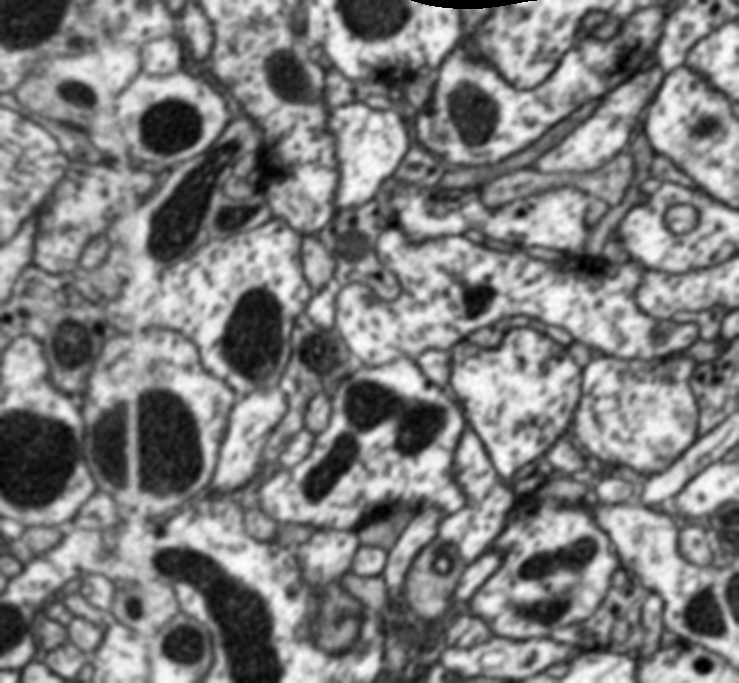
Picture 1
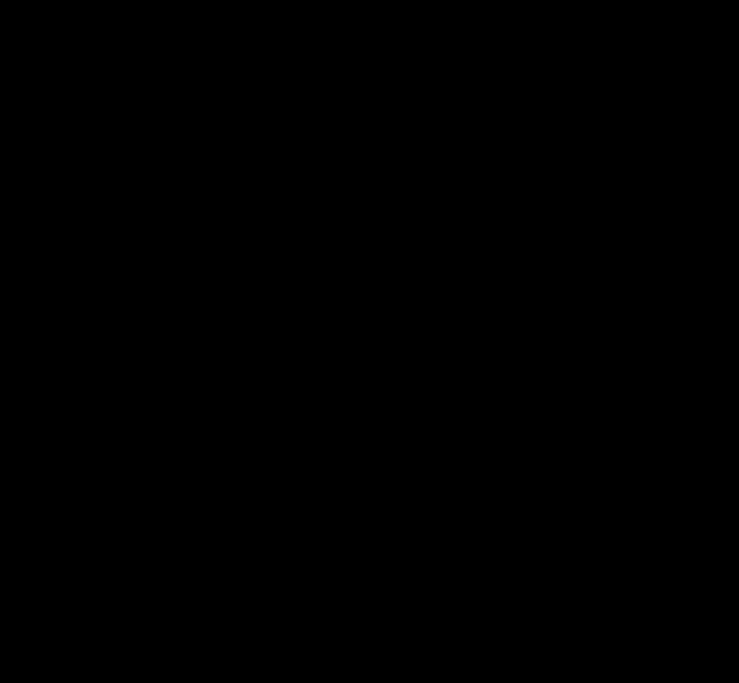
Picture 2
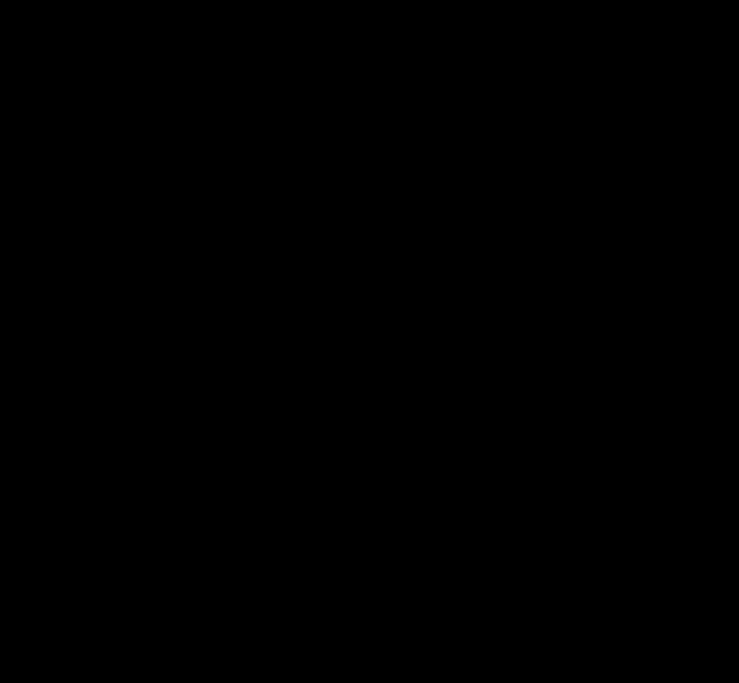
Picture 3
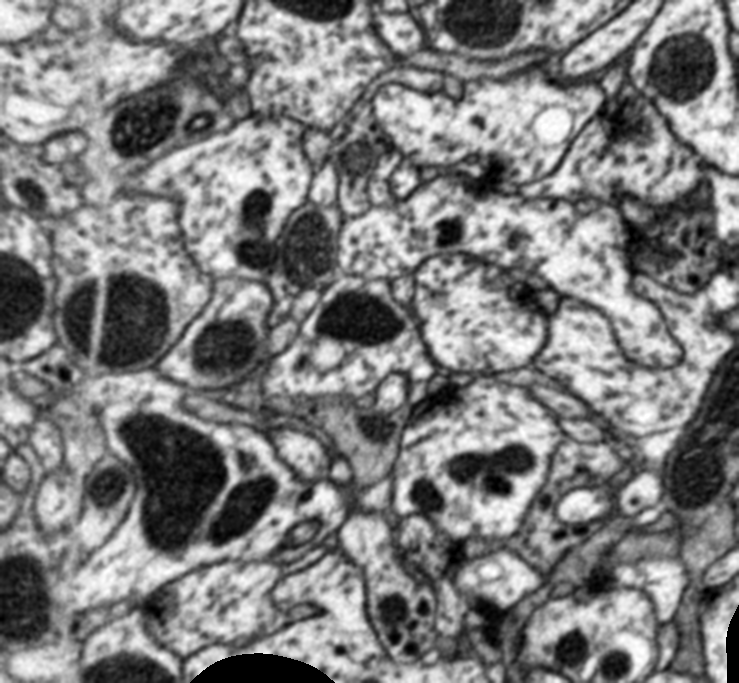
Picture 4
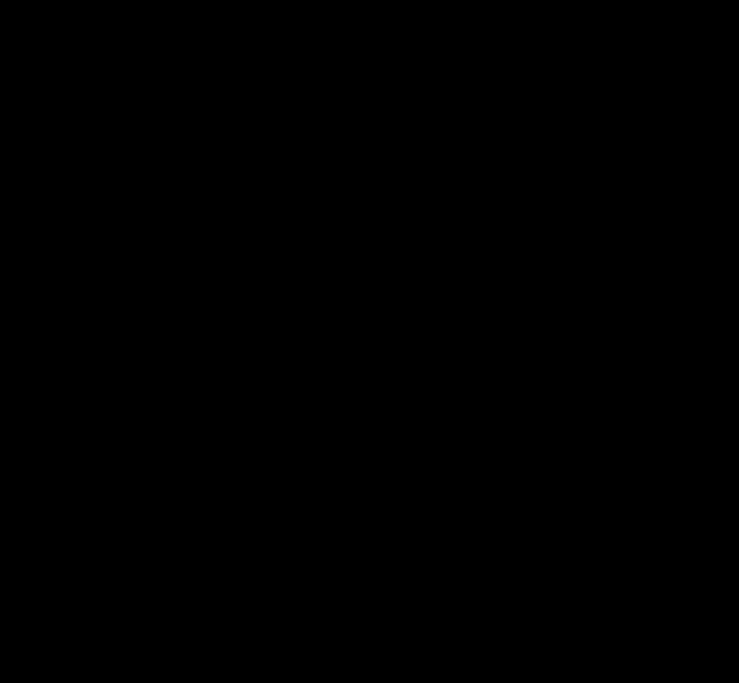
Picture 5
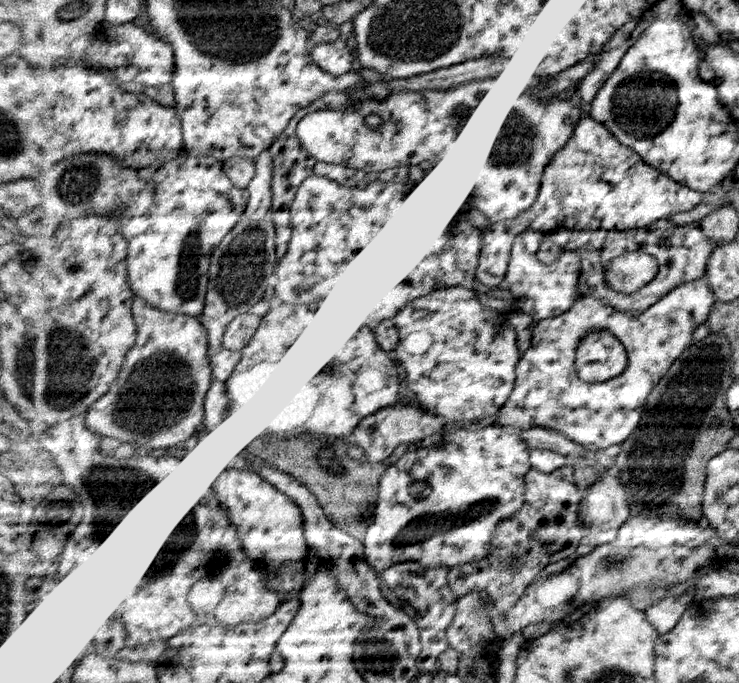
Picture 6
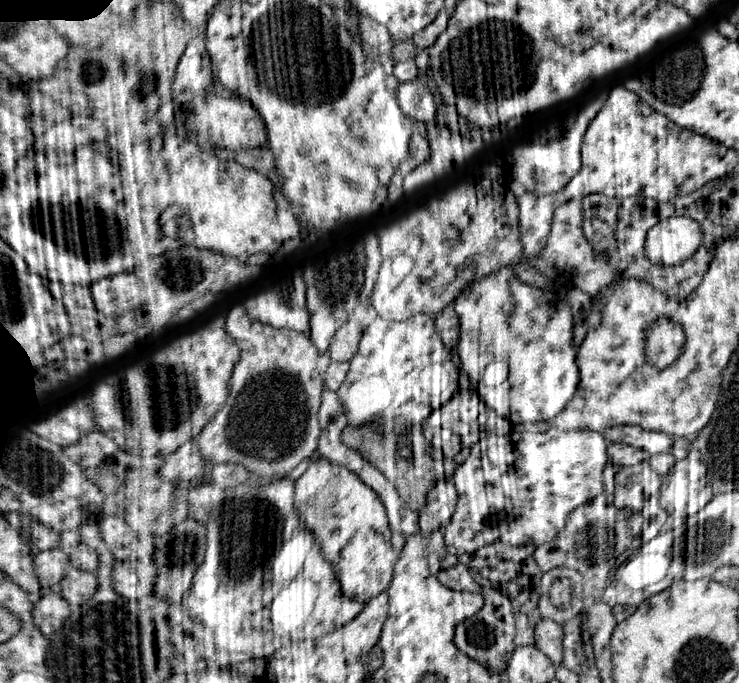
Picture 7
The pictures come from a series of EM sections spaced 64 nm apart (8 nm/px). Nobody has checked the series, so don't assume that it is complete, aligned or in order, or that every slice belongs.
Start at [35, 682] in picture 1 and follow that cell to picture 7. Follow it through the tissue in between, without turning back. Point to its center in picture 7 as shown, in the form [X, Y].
[50, 614]

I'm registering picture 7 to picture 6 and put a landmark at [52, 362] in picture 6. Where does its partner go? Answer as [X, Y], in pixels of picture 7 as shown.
[153, 391]

